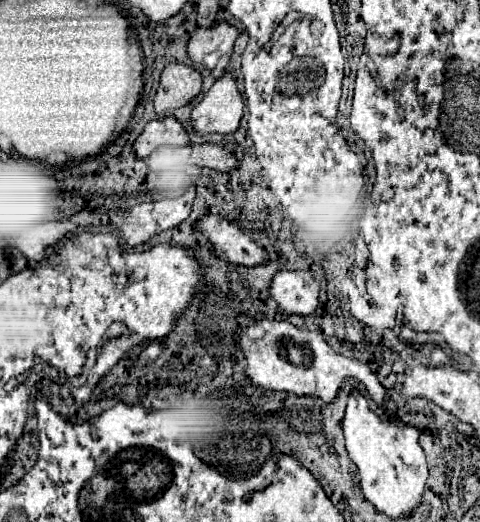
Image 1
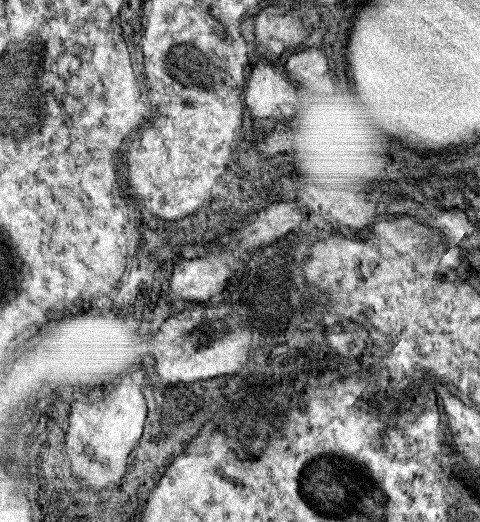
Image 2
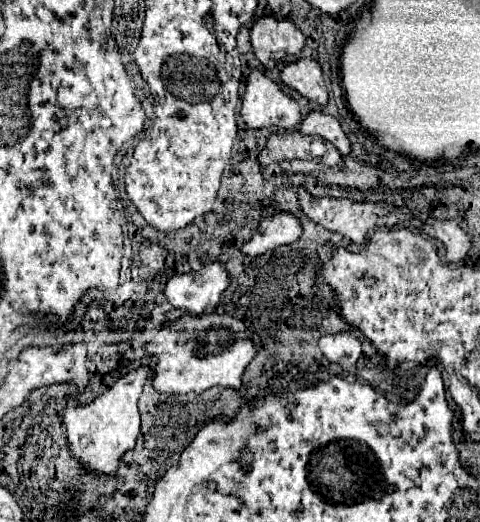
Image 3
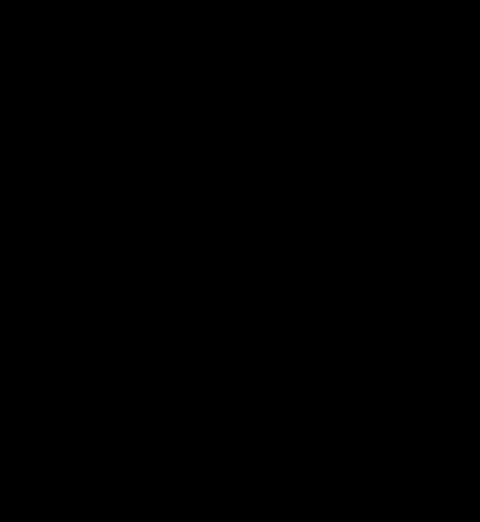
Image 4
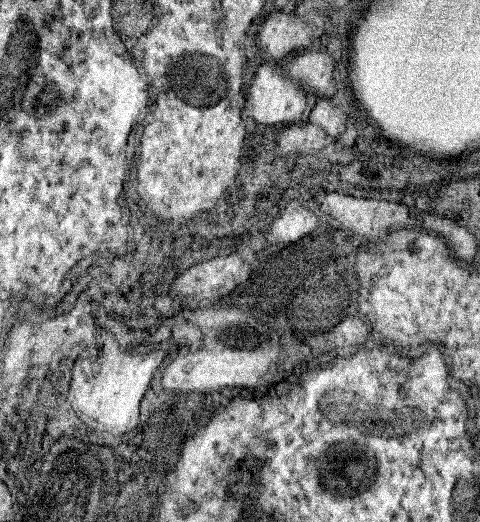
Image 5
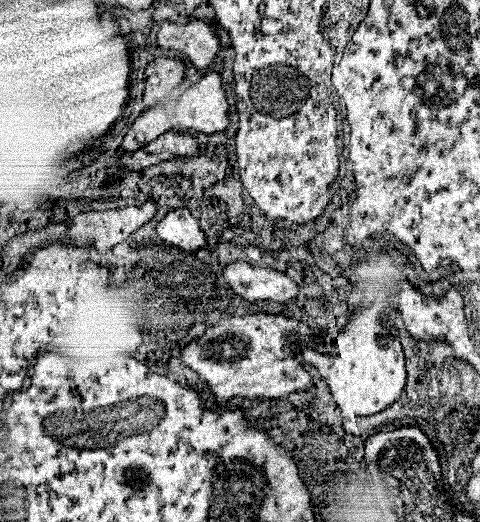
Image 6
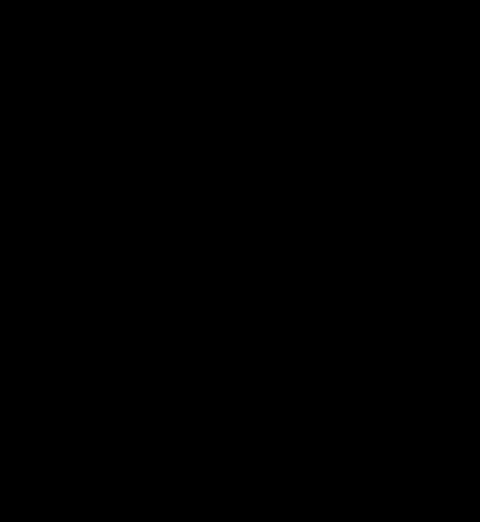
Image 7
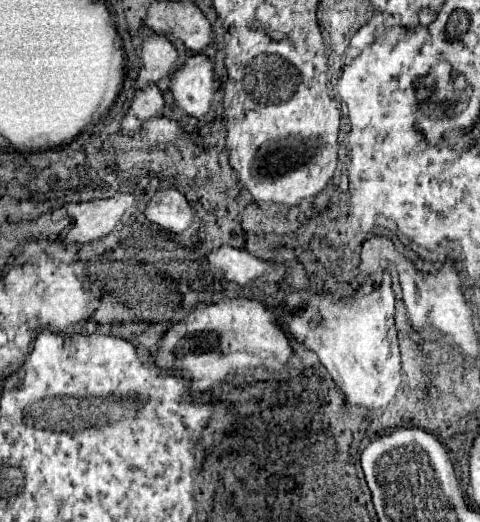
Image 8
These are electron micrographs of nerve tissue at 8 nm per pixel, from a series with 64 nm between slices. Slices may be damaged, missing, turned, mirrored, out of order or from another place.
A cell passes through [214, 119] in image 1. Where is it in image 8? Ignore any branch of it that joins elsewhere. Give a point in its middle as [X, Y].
[193, 86]

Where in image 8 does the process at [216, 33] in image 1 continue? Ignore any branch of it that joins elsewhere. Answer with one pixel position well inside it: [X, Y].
[180, 18]

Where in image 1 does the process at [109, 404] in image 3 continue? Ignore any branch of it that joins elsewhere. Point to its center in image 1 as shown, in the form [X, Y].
[393, 469]

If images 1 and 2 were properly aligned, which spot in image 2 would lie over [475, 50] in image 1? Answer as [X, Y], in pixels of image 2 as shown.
[11, 38]

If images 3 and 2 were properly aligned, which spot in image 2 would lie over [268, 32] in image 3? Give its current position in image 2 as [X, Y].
[275, 20]

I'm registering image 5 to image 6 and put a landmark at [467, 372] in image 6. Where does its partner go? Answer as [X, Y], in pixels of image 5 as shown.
[11, 383]

